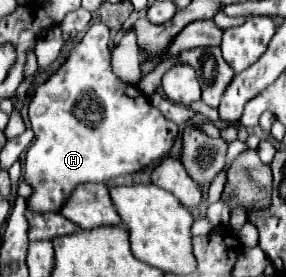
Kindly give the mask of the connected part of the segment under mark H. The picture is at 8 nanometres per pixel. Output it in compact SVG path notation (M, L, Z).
M102 23L92 25L86 31L86 35L78 41L78 45L74 45L64 65L44 83L40 83L30 97L28 117L36 139L26 153L24 181L34 187L34 193L28 199L28 209L36 213L58 211L64 199L78 183L84 181L102 183L110 177L136 173L142 167L148 167L164 159L178 135L178 125L168 121L158 109L154 109L138 87L120 81L112 73L108 39L110 39L110 29L106 25Z

